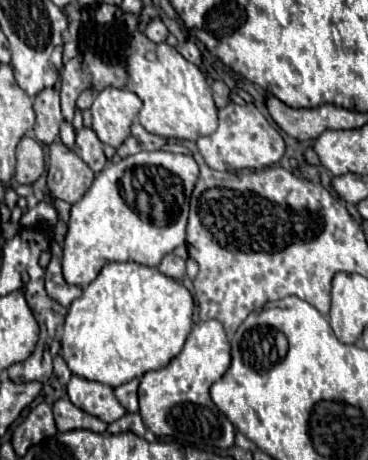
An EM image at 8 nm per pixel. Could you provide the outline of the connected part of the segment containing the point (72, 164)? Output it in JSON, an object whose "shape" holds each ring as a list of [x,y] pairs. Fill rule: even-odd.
{"shape":[[[63,142],[49,144],[47,186],[55,198],[75,204],[91,186],[93,170]]]}

